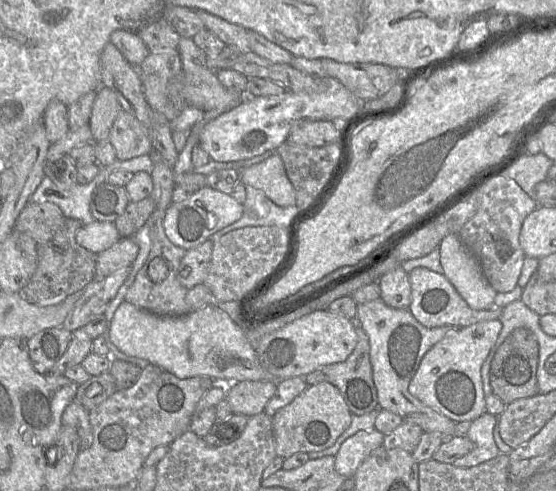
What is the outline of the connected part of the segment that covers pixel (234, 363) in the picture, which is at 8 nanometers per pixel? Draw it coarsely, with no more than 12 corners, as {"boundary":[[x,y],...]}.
{"boundary":[[123,301],[124,354],[213,386],[280,381],[216,304],[159,316]]}

